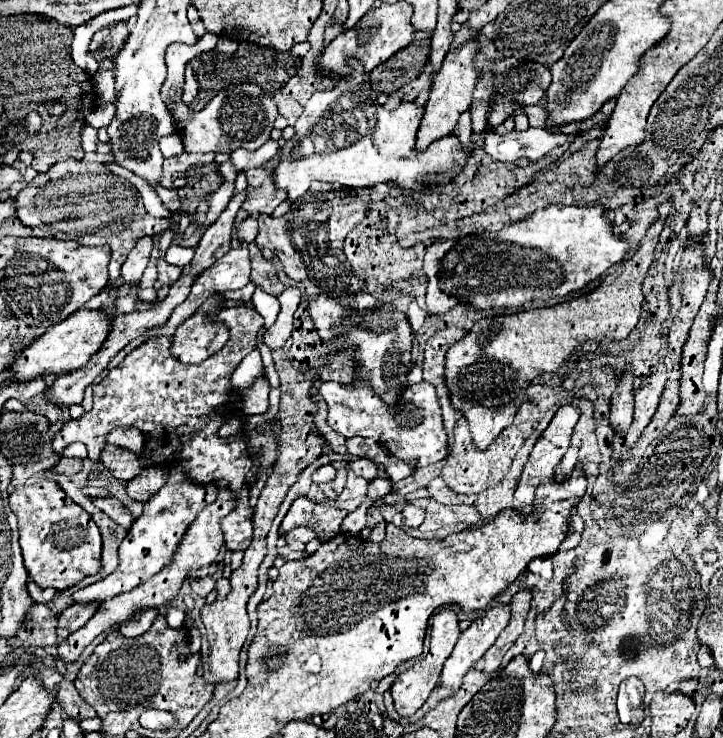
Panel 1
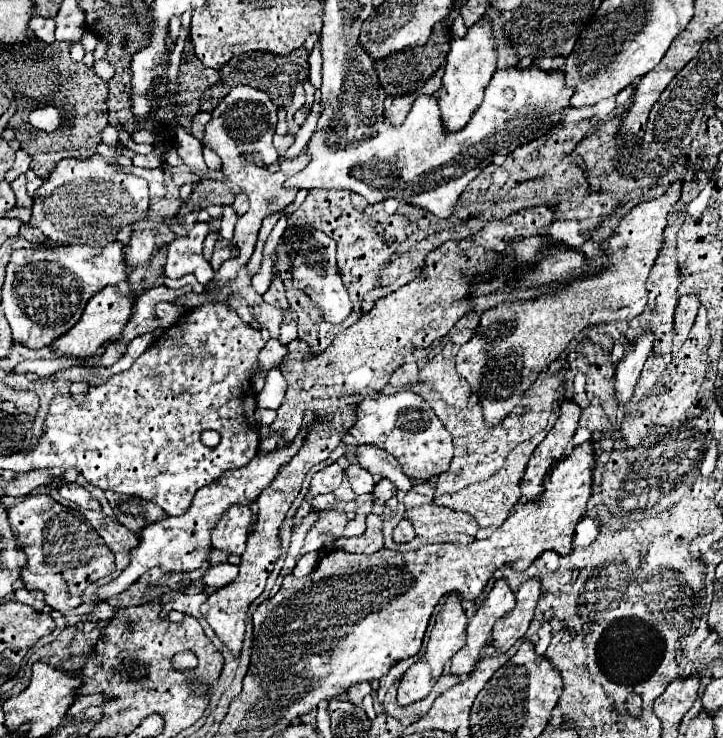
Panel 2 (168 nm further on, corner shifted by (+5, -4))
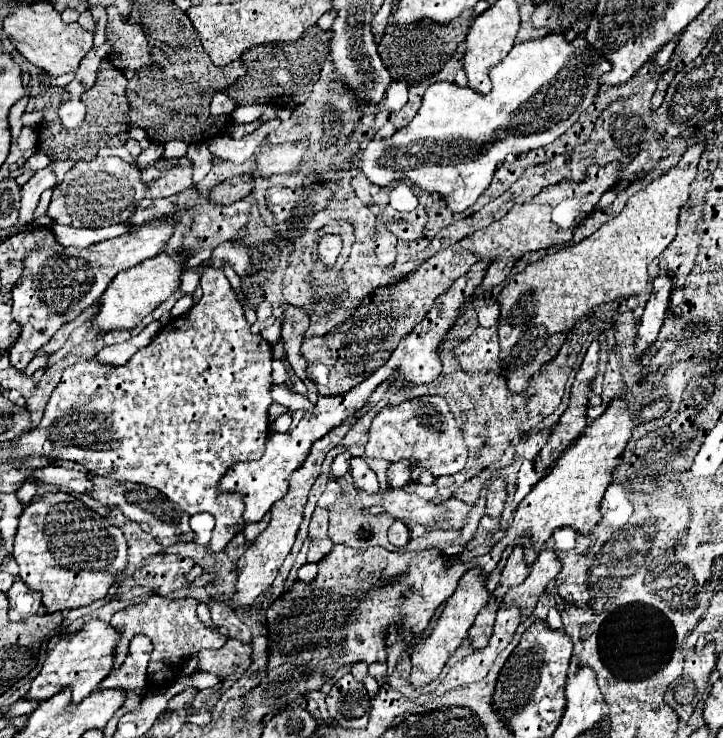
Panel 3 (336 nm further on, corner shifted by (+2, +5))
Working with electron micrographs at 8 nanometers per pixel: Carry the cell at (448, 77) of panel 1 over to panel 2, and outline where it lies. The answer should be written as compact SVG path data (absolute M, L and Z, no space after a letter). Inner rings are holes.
M480 19L474 23L468 33L460 39L452 39L450 51L446 55L446 67L444 67L444 77L442 77L442 87L440 87L440 97L436 97L440 113L442 113L442 125L446 133L460 131L470 115L476 111L476 107L482 101L484 89L490 83L496 67L496 49L492 41L492 27L488 19Z

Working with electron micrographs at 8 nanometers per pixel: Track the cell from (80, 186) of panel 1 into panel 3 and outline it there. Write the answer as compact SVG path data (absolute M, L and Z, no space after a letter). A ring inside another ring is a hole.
M97 156L95 160L89 160L89 162L85 162L85 160L77 162L75 168L67 172L65 180L53 188L53 200L49 204L47 214L57 224L67 224L67 226L75 226L75 228L103 228L103 226L125 222L135 212L135 206L139 200L143 200L145 192L147 192L147 186L141 182L141 172L137 166L127 164L121 158Z

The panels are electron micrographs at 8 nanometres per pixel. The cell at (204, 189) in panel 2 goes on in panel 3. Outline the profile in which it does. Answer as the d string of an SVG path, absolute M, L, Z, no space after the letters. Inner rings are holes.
M241 174L231 180L225 180L223 184L211 188L209 200L213 204L233 204L237 200L243 200L249 196L253 190L253 176L251 174Z

